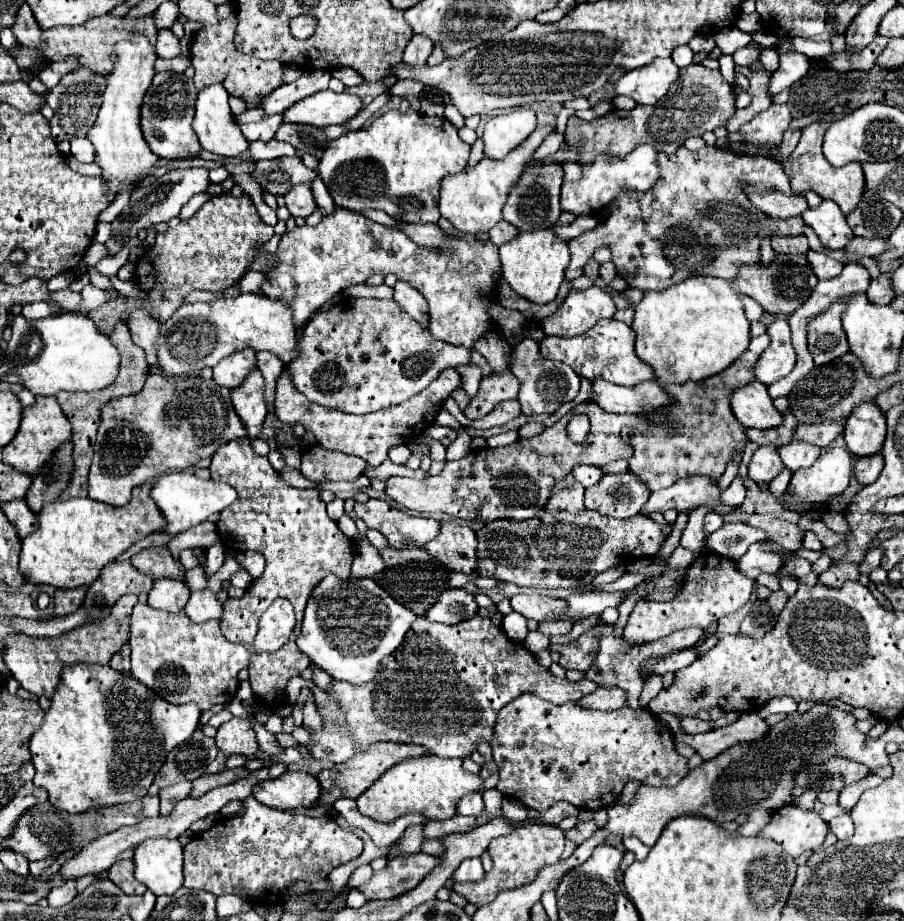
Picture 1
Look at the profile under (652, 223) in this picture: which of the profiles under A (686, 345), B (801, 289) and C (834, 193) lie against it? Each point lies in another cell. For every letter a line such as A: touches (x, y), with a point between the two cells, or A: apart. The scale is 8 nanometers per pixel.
A: touches (688, 277)
B: touches (742, 265)
C: touches (787, 177)

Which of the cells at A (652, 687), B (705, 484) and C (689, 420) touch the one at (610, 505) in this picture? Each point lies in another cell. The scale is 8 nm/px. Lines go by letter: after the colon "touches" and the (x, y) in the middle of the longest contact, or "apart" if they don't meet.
A: apart
B: touches (646, 503)
C: touches (640, 478)

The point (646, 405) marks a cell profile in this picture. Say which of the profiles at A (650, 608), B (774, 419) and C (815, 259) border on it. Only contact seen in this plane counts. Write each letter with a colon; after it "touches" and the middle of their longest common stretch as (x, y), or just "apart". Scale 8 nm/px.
A: apart
B: apart
C: apart

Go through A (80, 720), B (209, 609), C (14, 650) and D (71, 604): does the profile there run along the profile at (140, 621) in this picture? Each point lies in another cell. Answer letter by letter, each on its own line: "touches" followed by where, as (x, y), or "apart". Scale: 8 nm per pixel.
A: touches (161, 696)
B: touches (196, 621)
C: touches (128, 633)
D: apart

